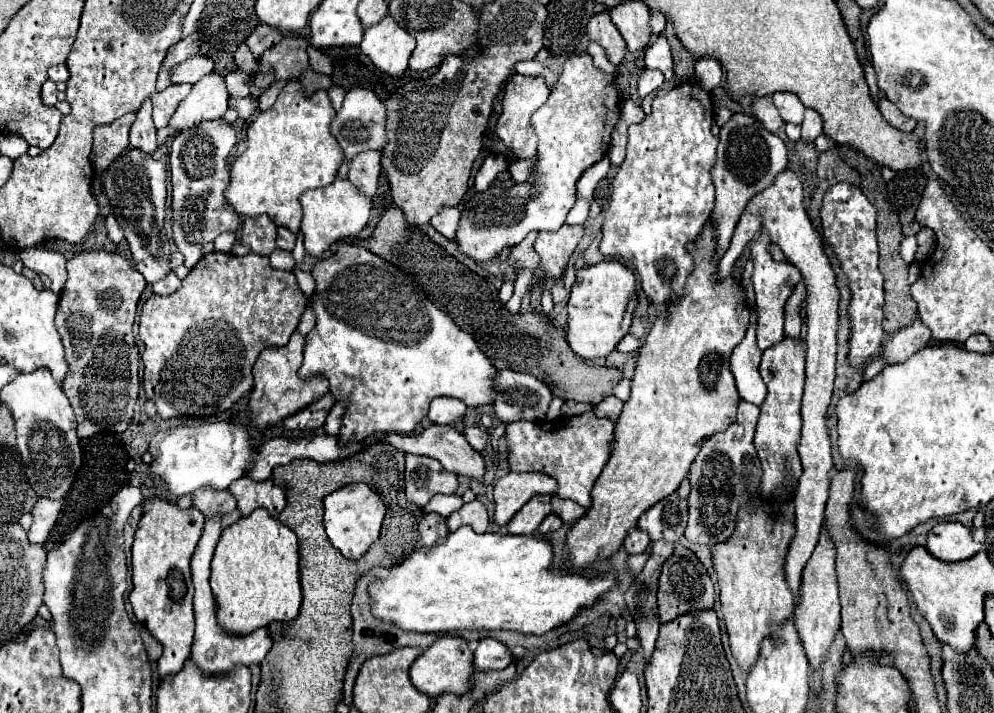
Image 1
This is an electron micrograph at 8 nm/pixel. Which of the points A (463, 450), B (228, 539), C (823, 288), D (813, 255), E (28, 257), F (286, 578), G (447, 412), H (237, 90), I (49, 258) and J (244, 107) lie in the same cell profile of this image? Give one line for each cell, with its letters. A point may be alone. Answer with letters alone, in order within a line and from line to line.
A
B F
C D
E I
G
H
J

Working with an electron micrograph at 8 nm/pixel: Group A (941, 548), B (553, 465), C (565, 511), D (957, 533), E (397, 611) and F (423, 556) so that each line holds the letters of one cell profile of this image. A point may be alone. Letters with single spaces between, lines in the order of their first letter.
A D
B
C
E F

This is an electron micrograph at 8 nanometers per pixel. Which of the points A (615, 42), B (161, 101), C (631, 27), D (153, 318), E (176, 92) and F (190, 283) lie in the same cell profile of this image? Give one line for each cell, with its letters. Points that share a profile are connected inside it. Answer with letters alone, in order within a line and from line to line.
A
B E
C
D F

